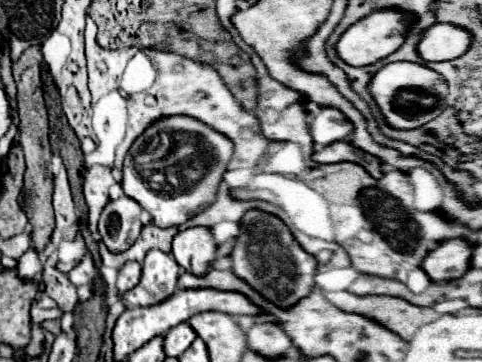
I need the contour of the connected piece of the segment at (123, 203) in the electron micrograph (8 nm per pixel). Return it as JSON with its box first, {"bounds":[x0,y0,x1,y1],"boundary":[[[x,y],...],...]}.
{"bounds":[98,195,144,251],"boundary":[[[126,195],[104,207],[98,221],[98,231],[110,251],[124,251],[124,247],[130,247],[138,239],[140,227],[144,225],[142,211],[144,209],[140,203]]]}

